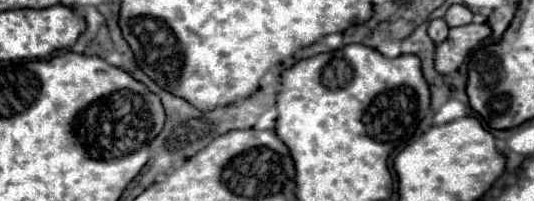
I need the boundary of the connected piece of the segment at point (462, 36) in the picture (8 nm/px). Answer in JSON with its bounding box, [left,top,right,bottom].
[434,23,492,73]

